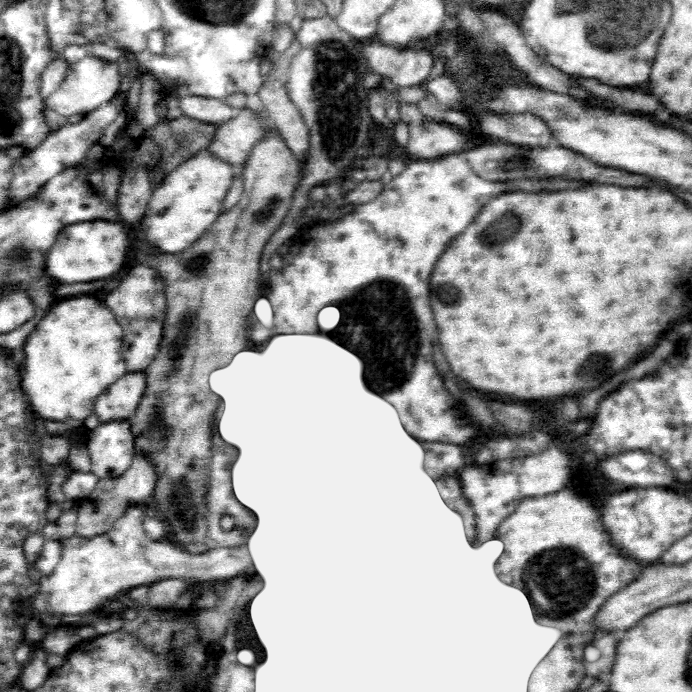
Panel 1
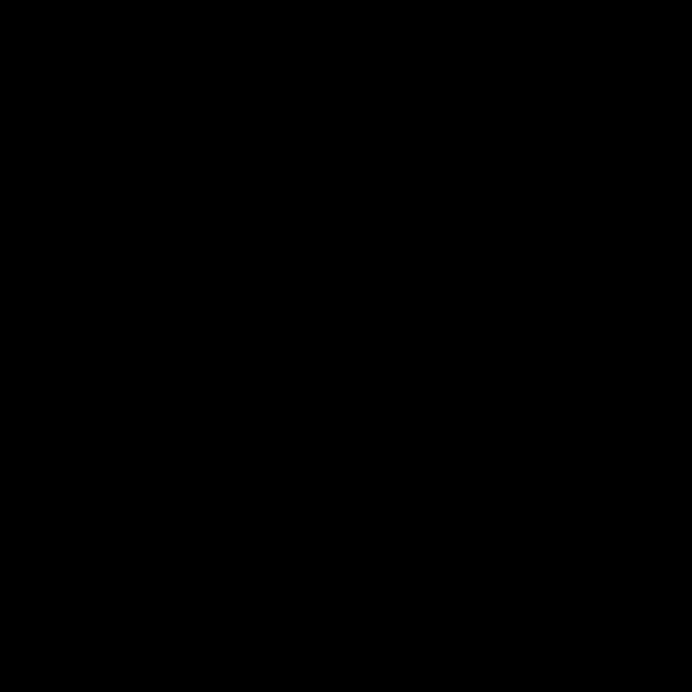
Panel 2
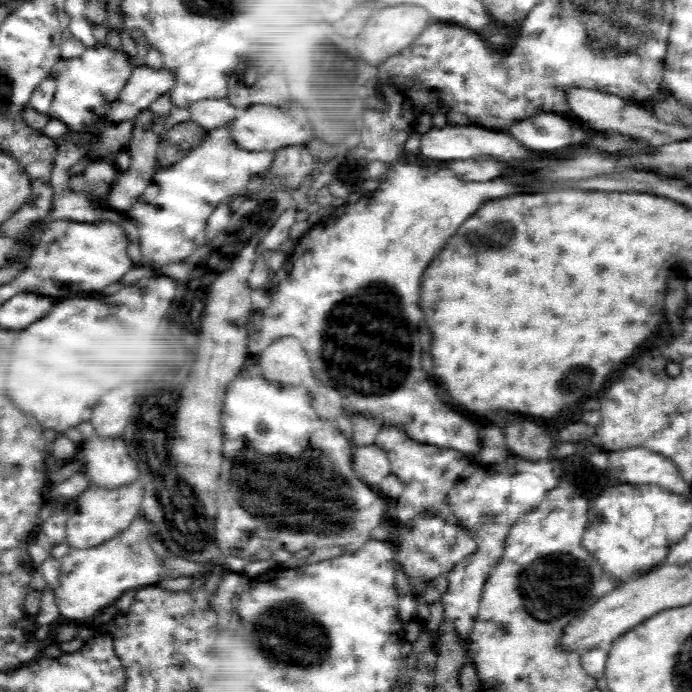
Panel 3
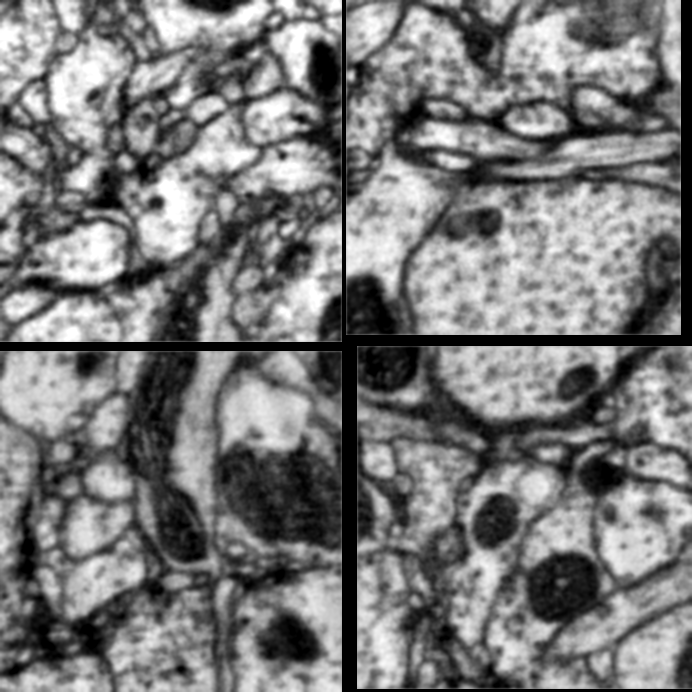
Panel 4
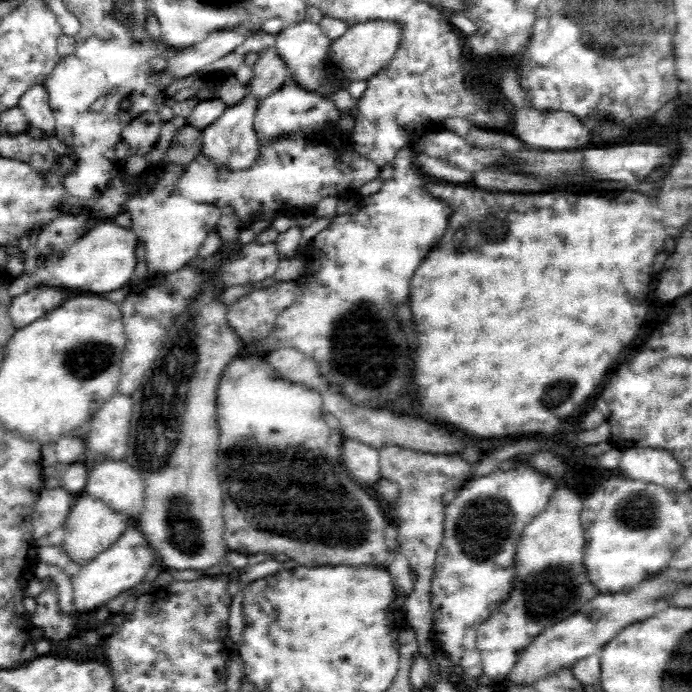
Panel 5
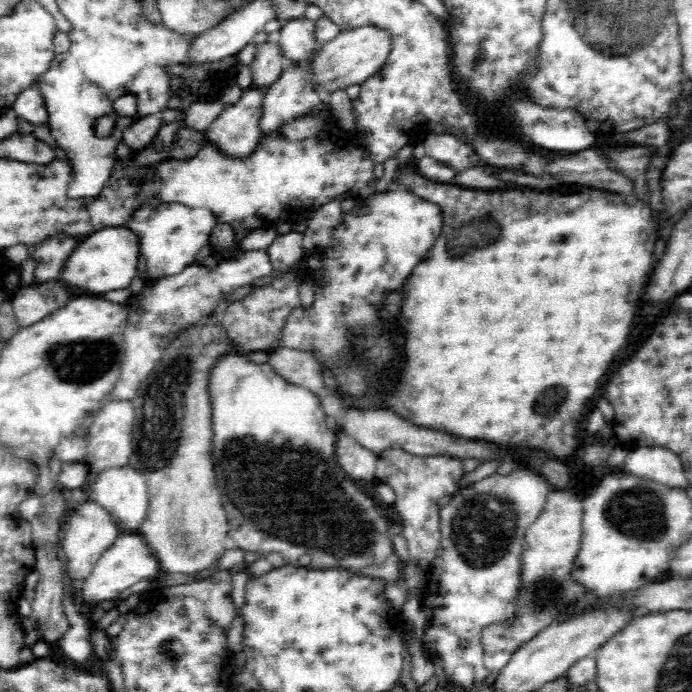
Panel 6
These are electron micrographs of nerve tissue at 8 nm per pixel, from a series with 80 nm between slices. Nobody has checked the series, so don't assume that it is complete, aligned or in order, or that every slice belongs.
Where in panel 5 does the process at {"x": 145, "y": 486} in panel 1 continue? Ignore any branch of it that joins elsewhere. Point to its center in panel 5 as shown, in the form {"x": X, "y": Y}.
{"x": 92, "y": 526}

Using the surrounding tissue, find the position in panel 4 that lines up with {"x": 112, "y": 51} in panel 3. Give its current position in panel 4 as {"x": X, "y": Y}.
{"x": 108, "y": 47}

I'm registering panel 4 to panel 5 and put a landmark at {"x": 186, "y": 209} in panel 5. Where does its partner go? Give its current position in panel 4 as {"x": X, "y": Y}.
{"x": 182, "y": 205}

